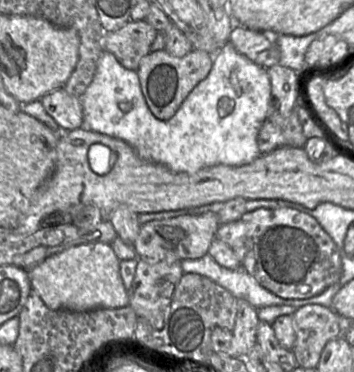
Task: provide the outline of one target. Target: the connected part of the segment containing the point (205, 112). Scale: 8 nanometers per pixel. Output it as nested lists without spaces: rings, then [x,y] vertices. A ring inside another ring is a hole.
[[[227,42],[214,54],[208,76],[190,92],[171,119],[162,121],[150,111],[137,72],[125,68],[112,53],[103,50],[94,77],[80,97],[83,109],[83,123],[80,128],[121,139],[143,160],[163,165],[173,172],[195,173],[220,164],[241,166],[251,163],[261,155],[257,138],[260,128],[269,117],[270,94],[271,84],[267,69],[238,53]],[[120,103],[131,103],[131,110],[122,112]]]

